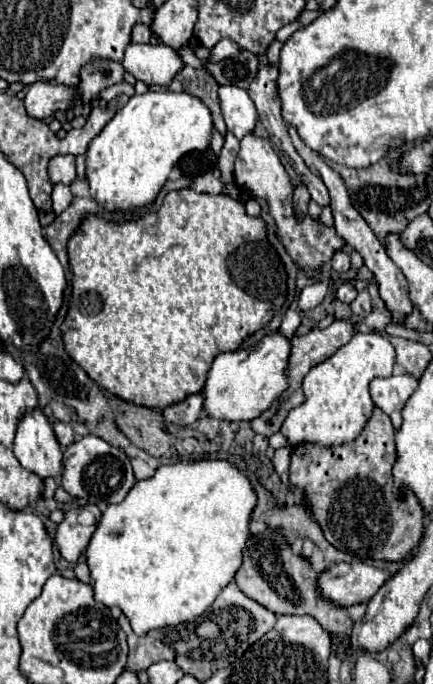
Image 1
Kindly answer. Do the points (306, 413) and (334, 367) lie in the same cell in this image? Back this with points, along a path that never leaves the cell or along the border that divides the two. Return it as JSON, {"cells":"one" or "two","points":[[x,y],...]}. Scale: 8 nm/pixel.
{"cells":"one","points":[[327,394]]}

